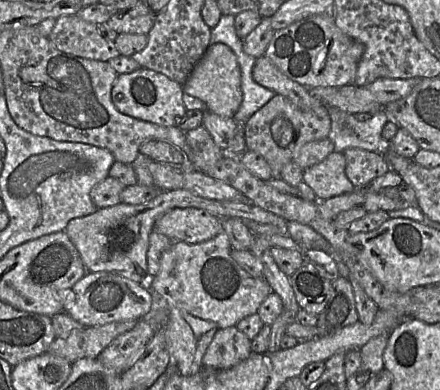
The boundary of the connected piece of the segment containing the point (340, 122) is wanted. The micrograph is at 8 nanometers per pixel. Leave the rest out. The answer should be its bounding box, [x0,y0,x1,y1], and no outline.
[328,107,389,156]

